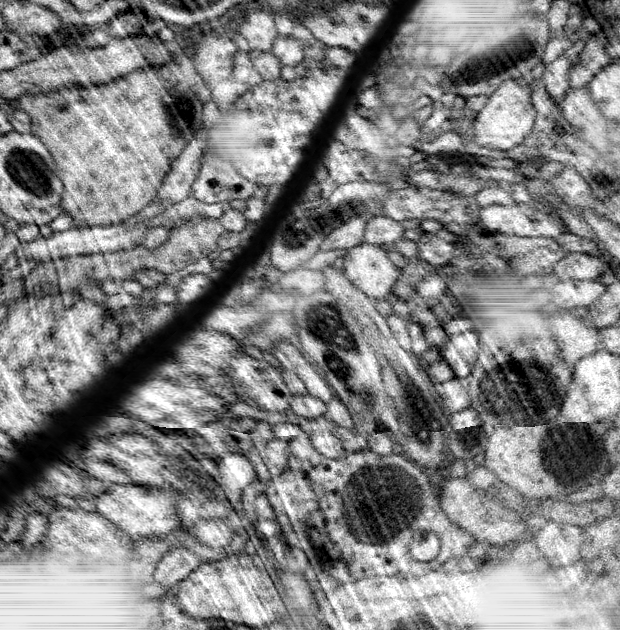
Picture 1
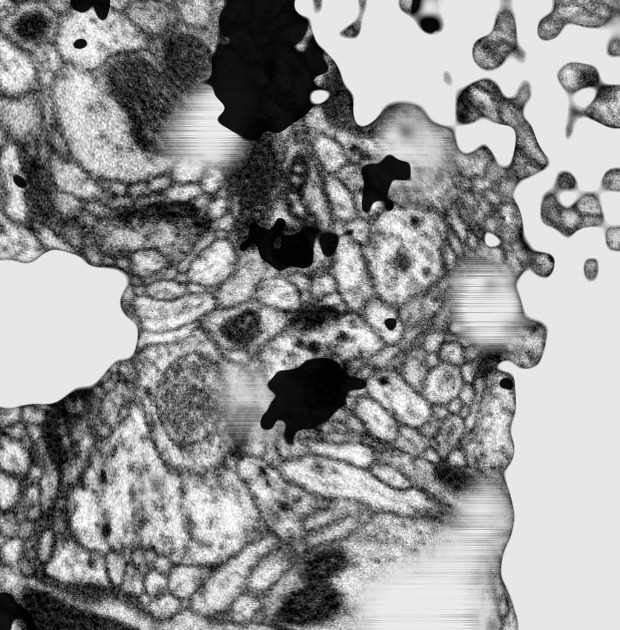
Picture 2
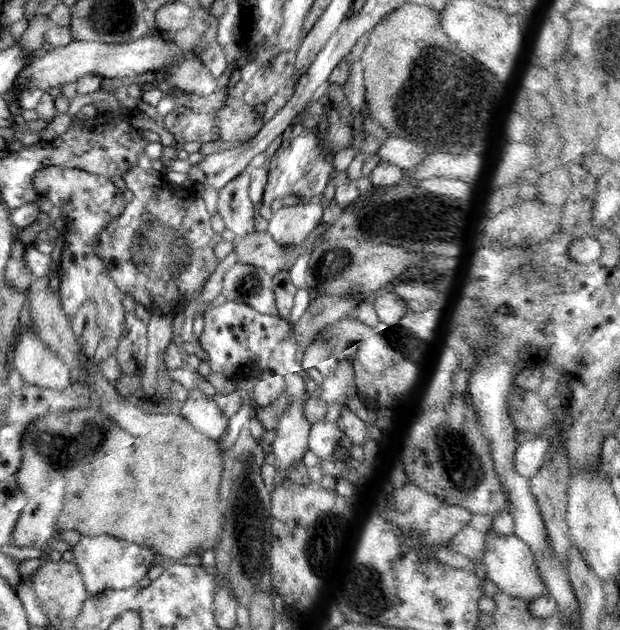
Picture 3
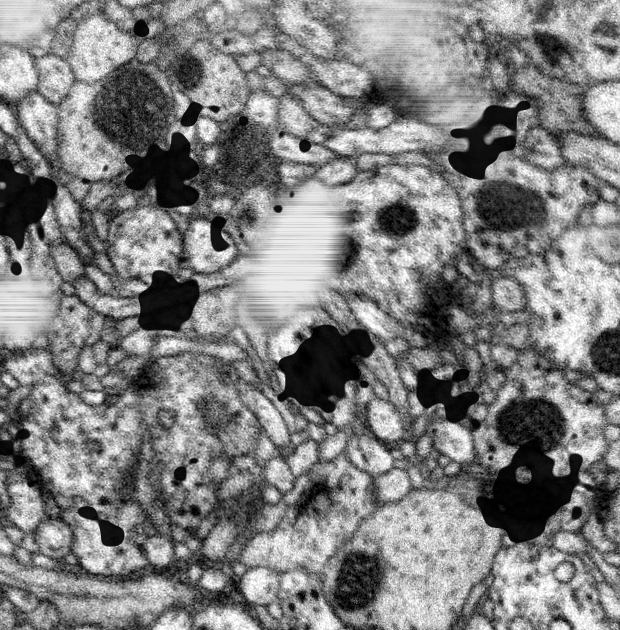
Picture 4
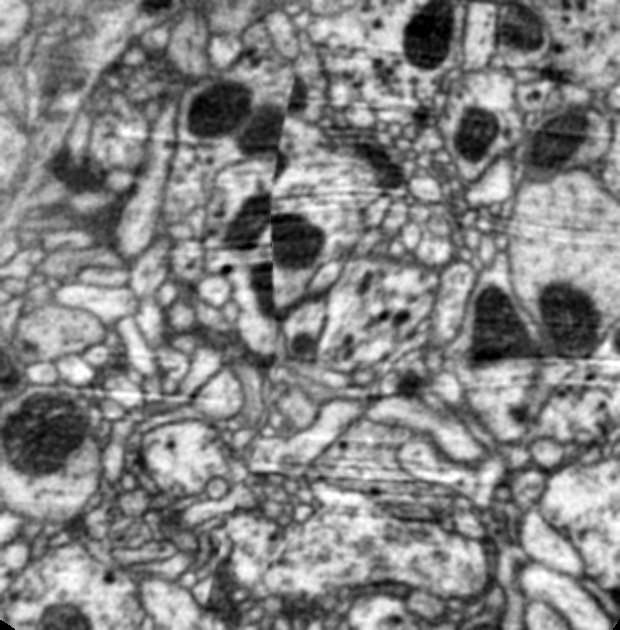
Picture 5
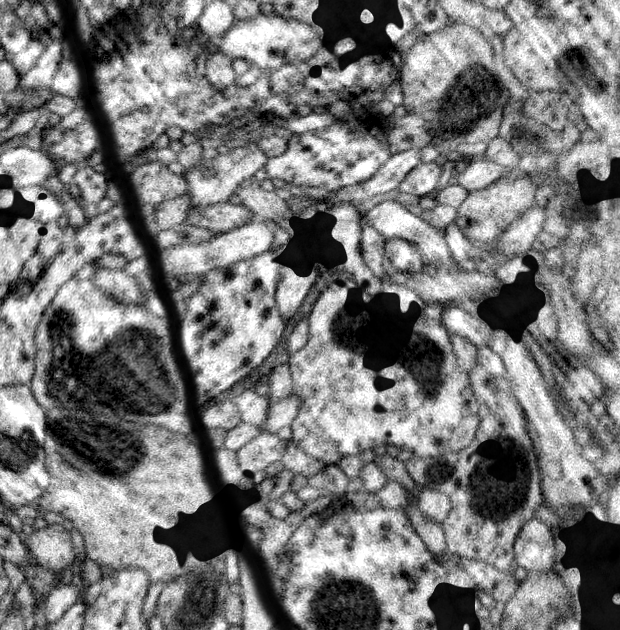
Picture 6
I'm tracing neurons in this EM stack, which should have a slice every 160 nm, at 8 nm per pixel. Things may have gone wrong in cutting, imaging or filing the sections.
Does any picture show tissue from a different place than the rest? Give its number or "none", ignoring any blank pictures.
none

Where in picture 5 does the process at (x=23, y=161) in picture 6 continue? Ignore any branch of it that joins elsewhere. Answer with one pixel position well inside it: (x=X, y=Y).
(x=579, y=606)

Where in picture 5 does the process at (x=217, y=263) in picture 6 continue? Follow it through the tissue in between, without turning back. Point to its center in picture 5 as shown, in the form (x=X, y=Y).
(x=402, y=409)

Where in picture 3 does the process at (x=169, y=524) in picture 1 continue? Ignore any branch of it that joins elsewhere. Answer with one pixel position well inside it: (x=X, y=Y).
(x=509, y=565)

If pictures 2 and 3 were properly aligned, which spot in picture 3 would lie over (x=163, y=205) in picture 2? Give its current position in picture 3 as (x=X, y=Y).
(x=342, y=144)

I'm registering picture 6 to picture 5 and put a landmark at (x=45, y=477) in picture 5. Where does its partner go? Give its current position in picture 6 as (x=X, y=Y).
(x=451, y=75)

